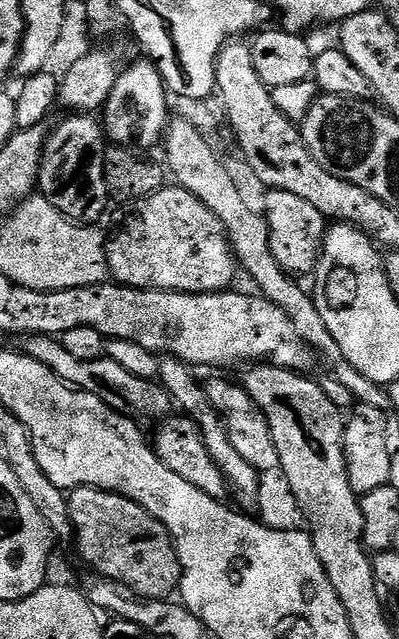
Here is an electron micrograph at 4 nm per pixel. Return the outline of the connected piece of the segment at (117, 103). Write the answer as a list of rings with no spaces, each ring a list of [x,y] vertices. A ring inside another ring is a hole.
[[[150,60],[135,62],[120,73],[117,84],[113,84],[113,92],[101,111],[101,125],[104,135],[116,146],[128,148],[138,147],[140,151],[151,152],[164,141],[169,123],[167,95],[155,63]],[[112,138],[112,139],[111,139]],[[139,146],[140,147],[139,147]]]

